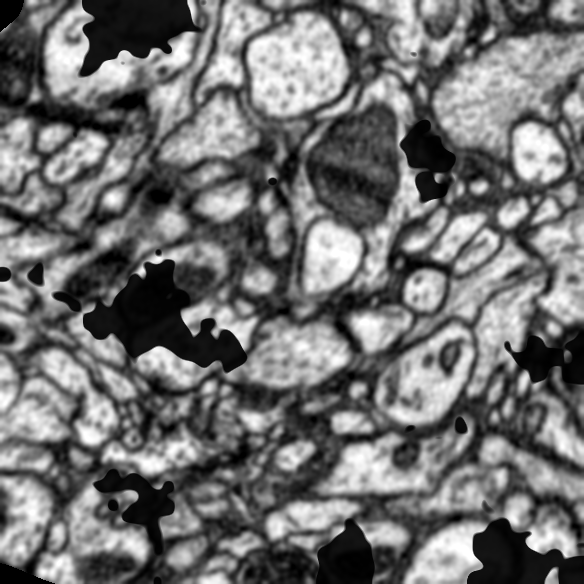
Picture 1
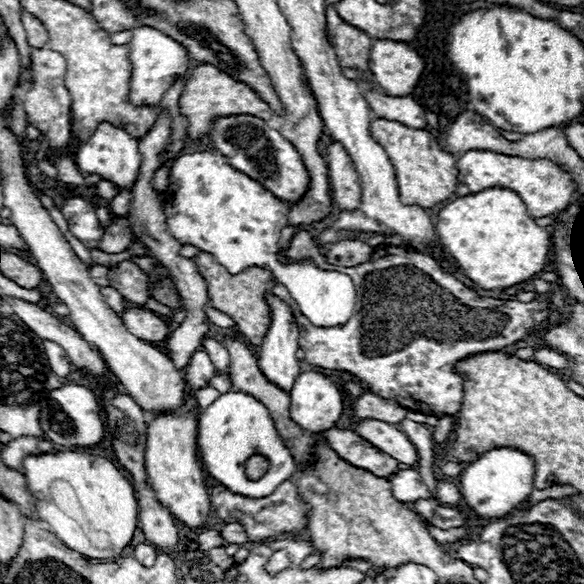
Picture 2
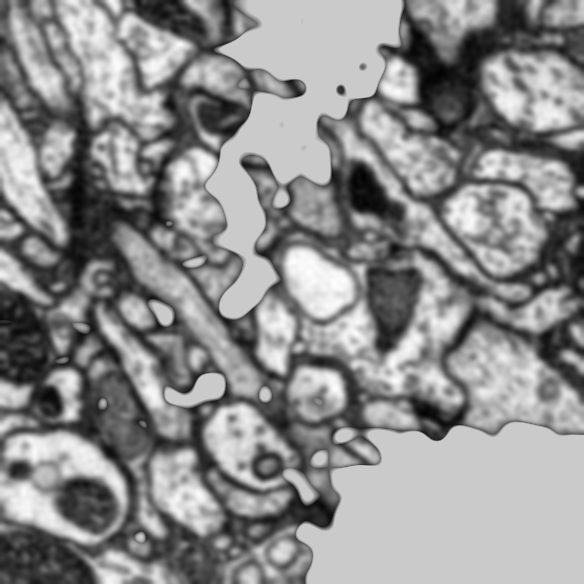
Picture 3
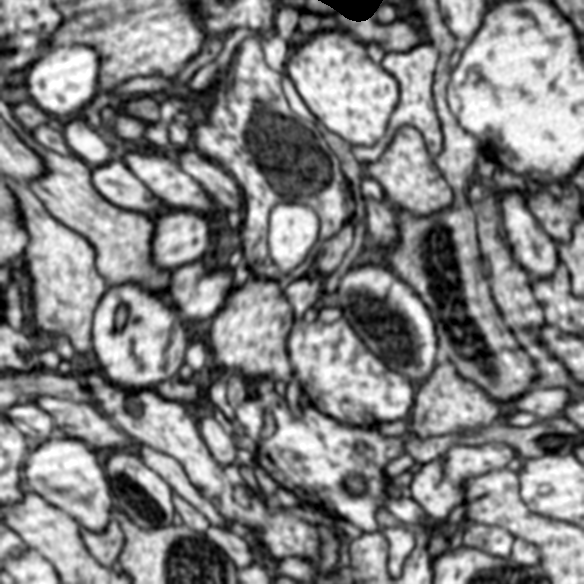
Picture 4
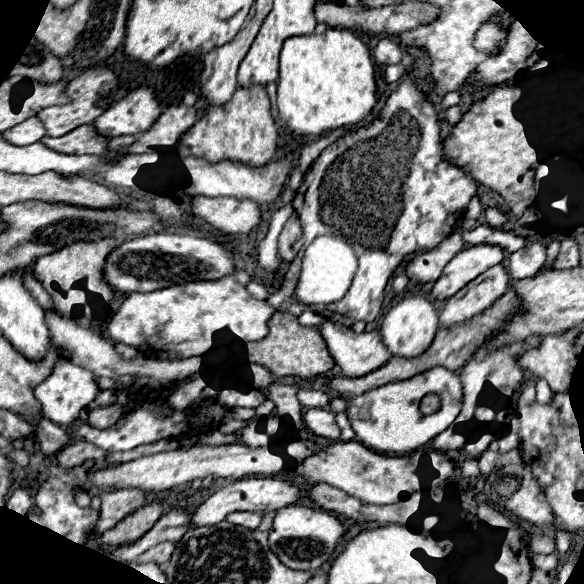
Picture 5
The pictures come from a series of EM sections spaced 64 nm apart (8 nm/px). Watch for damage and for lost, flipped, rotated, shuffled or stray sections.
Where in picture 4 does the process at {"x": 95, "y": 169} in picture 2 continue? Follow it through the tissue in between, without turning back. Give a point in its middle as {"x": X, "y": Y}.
{"x": 439, "y": 487}

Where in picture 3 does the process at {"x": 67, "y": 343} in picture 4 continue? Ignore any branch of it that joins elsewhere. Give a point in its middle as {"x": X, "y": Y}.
{"x": 256, "y": 530}

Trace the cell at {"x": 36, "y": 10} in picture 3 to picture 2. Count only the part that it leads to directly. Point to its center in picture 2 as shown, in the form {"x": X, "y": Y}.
{"x": 36, "y": 32}

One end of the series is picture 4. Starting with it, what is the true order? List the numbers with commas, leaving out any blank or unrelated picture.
4, 1, 5, 2, 3

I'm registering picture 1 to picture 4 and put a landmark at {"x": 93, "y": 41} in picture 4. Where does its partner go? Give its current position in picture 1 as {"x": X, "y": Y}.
{"x": 527, "y": 115}

